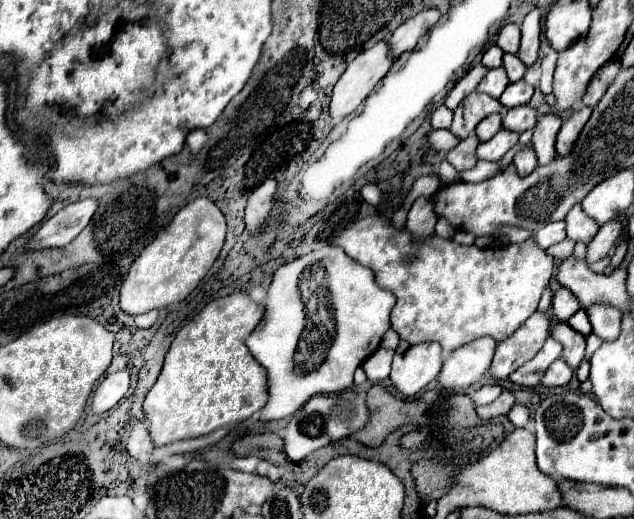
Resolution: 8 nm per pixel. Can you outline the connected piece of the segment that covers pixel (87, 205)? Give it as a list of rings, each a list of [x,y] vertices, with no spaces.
[[[80,200],[62,208],[38,228],[38,232],[26,242],[26,250],[64,248],[86,228],[96,208],[96,200]]]

